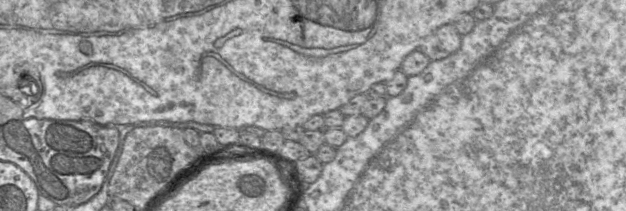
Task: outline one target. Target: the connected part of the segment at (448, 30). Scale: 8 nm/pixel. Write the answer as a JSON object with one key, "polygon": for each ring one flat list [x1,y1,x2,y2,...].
{"polygon":[[452,24,438,27,422,39,421,50,430,61,438,61,454,54,461,45,461,36]]}

